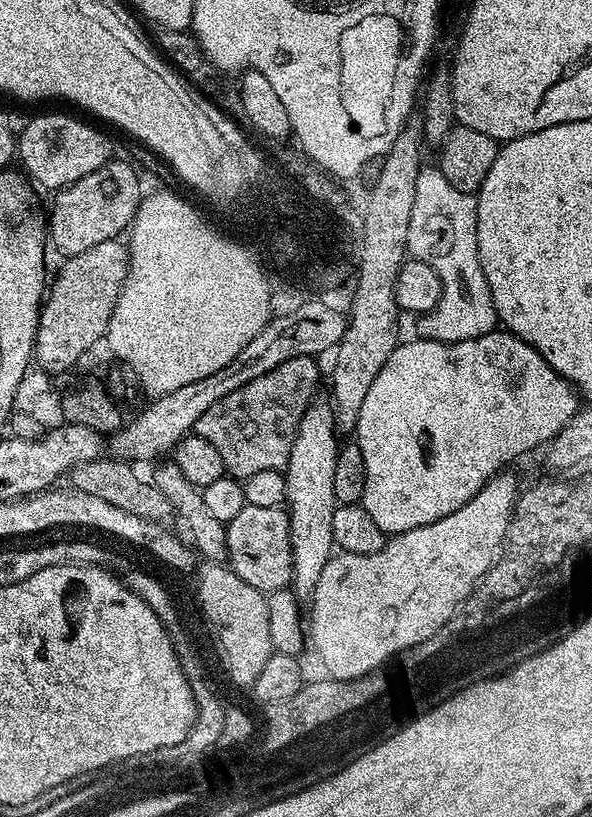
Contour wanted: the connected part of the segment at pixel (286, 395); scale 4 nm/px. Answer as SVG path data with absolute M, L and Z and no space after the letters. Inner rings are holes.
M310 356L290 358L290 362L274 366L274 370L247 382L202 414L195 435L206 438L222 454L227 475L243 478L261 470L284 472L287 469L296 431L316 392L316 379L320 376L316 364L319 363Z

